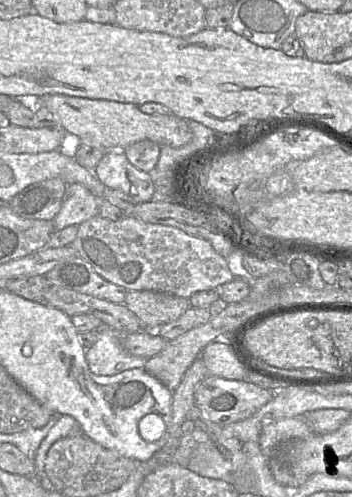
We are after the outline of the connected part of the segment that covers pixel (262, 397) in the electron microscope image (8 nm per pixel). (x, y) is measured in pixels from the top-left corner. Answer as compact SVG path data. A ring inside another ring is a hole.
M207 375L195 390L194 405L201 410L205 418L224 427L252 417L273 396L273 392L269 389L261 388L243 380L227 380Z

